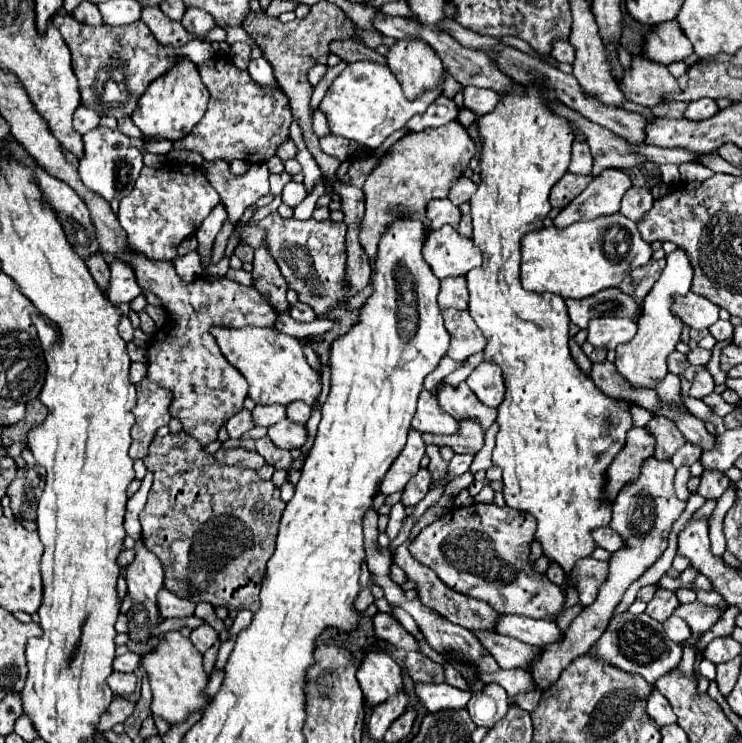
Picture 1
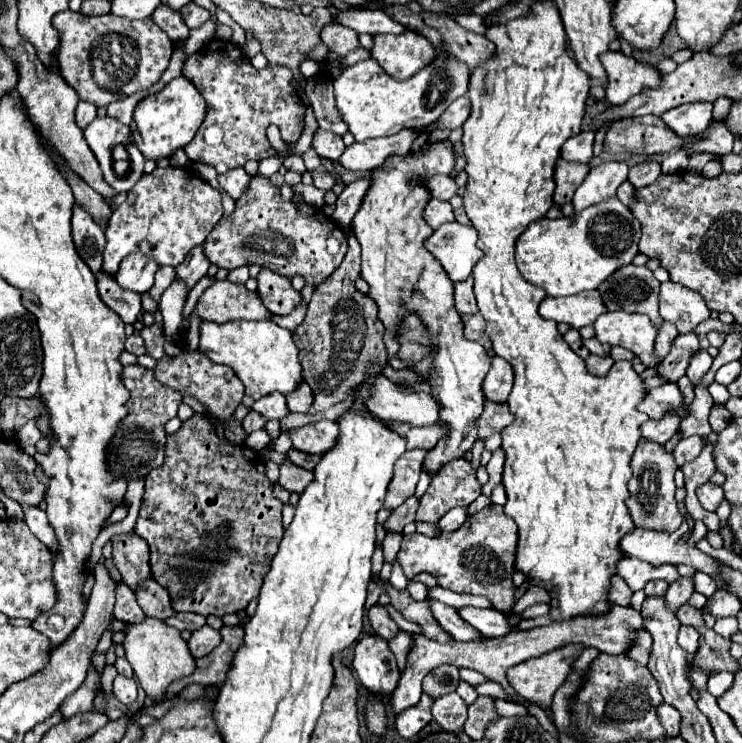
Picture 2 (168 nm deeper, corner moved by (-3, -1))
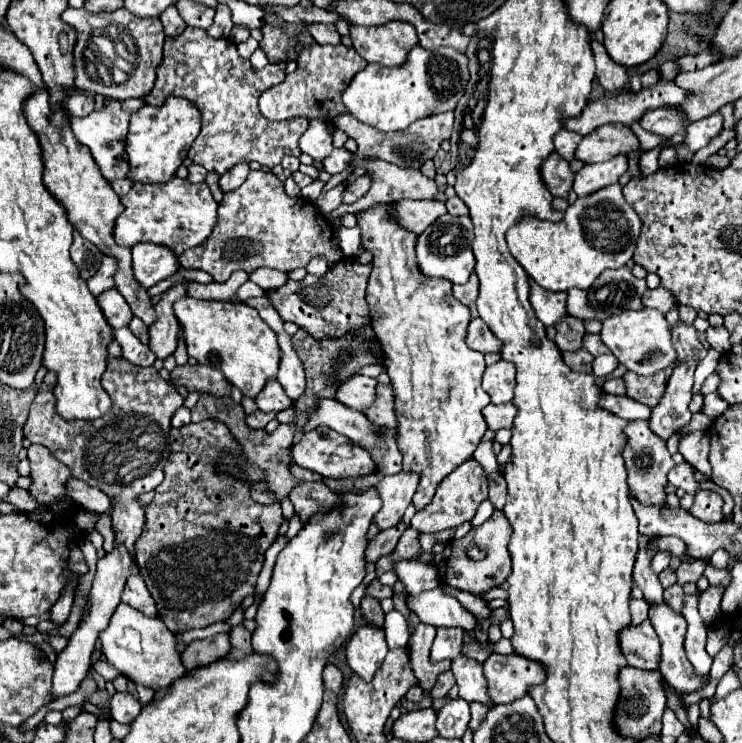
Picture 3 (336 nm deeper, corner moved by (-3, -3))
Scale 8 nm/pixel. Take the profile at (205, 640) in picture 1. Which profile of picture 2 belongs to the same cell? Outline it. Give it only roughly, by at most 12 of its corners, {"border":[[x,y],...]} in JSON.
{"border":[[209,625],[193,631],[189,651],[205,657],[221,643],[219,631]]}

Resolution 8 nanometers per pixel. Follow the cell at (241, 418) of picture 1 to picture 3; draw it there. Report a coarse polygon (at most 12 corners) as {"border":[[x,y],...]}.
{"border":[[255,411],[247,415],[251,429],[263,429],[275,413]]}

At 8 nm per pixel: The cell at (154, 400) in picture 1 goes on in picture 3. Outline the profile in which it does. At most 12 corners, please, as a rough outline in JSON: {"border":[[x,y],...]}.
{"border":[[109,357],[109,413],[65,421],[47,373],[23,435],[111,499],[115,545],[145,523],[183,397]]}

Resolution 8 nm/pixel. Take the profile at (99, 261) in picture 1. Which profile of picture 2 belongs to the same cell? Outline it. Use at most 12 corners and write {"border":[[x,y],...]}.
{"border":[[95,273],[103,303],[125,323],[141,315],[141,295],[125,291],[113,275]]}

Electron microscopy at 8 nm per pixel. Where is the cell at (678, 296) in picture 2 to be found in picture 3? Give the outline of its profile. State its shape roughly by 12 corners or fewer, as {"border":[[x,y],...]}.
{"border":[[657,287],[643,295],[643,305],[667,313],[675,305],[671,291]]}

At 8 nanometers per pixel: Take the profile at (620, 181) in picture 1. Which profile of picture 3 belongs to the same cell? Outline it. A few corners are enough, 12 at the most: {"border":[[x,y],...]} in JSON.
{"border":[[627,157],[585,165],[575,175],[579,197],[617,183],[627,171]]}

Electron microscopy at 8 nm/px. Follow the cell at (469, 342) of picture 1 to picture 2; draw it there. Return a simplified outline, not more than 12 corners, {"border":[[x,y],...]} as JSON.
{"border":[[461,315],[465,337],[481,343],[487,351],[491,341],[483,331],[483,317]]}

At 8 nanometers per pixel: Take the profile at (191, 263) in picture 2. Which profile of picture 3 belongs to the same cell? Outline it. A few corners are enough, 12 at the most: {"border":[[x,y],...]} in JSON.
{"border":[[179,283],[155,305],[157,321],[149,327],[149,349],[167,359],[175,353],[179,325],[173,303],[185,297]]}

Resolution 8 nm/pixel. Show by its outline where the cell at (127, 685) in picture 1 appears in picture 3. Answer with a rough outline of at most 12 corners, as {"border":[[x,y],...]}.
{"border":[[115,693],[111,717],[117,723],[133,723],[141,705],[129,693]]}

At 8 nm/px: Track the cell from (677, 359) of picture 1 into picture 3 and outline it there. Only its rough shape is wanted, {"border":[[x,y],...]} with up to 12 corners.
{"border":[[622,378],[607,379],[602,389],[605,393],[625,395]]}

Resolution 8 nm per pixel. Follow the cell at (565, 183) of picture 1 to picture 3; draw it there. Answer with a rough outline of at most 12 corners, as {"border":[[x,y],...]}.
{"border":[[557,153],[543,161],[543,183],[567,197],[575,173]]}

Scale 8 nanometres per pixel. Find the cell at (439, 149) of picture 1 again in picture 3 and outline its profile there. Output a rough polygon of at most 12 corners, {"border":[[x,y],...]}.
{"border":[[389,205],[359,213],[413,505],[487,431],[469,307]]}

